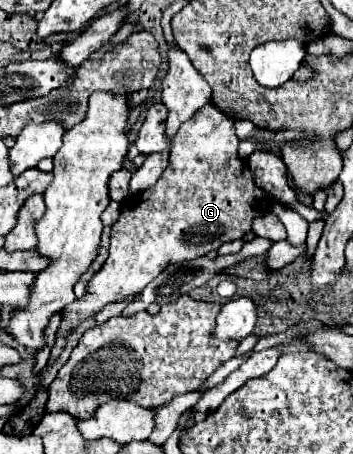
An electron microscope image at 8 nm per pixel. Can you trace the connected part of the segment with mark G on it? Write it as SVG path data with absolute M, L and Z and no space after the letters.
M208 103L196 111L188 123L182 123L162 177L144 193L122 201L122 213L112 225L110 255L102 269L90 279L88 293L64 309L58 339L50 363L64 347L64 335L80 319L98 313L106 303L120 301L140 293L152 283L168 263L180 263L218 251L226 241L242 239L252 231L252 221L270 213L266 193L254 183L248 165L238 155L240 140L235 134L234 119Z

